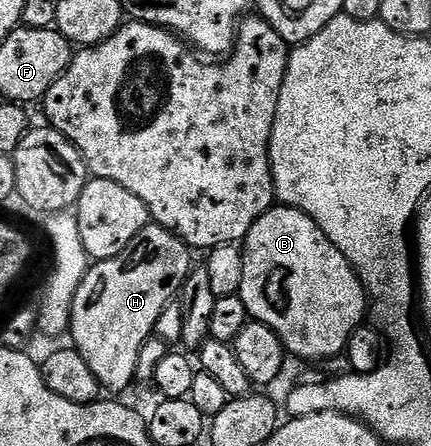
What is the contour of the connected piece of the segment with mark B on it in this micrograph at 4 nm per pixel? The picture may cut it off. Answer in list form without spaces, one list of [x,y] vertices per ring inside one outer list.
[[[274,205],[251,225],[241,247],[243,257],[243,285],[239,292],[243,305],[247,305],[250,320],[267,325],[279,337],[286,352],[297,359],[329,359],[346,350],[349,335],[367,319],[365,286],[355,269],[335,249],[335,245],[303,213],[294,207]]]

